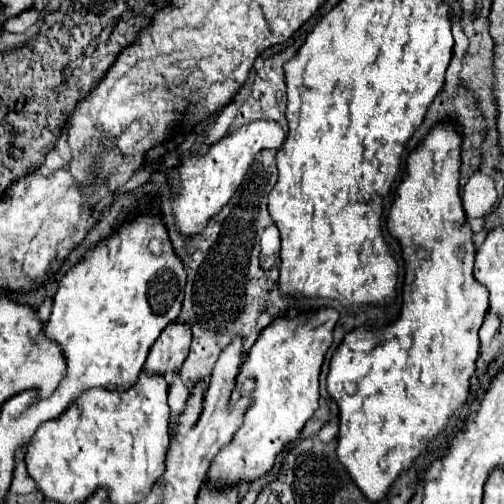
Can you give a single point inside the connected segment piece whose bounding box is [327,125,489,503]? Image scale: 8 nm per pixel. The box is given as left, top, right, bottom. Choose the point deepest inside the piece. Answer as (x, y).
(396, 387)

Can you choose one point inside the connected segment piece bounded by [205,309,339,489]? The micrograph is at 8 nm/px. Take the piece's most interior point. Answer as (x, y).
(285, 361)

